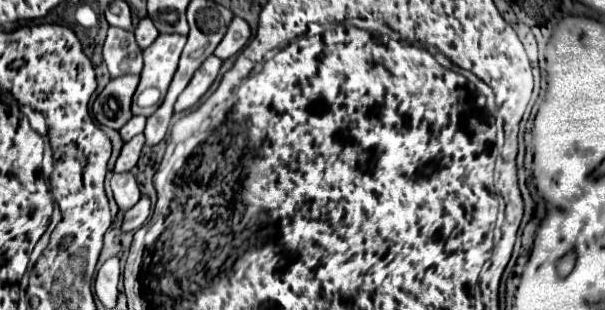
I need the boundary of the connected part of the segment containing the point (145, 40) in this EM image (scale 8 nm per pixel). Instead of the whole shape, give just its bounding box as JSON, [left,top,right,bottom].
[135,19,157,49]

